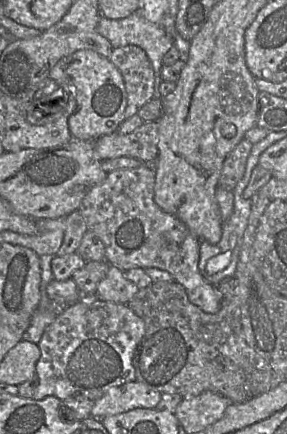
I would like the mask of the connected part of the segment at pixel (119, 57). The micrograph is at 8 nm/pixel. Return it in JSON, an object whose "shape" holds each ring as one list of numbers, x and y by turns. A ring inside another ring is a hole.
{"shape":[[136,45,113,48,108,58,120,71,127,93,124,120,137,114,153,98,155,74,149,58]]}

